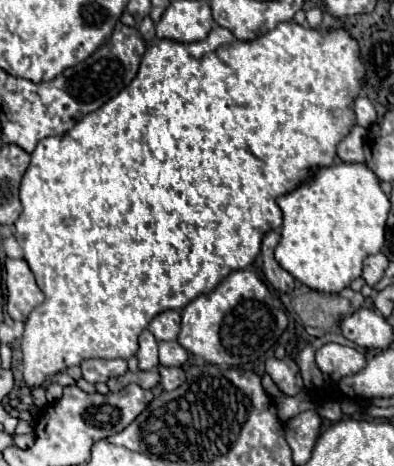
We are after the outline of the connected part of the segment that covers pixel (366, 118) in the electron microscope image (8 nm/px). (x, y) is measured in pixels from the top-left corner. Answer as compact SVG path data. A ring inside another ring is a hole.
M360 95L356 97L356 103L354 103L354 111L356 111L356 123L364 129L368 129L370 125L376 123L376 111L372 107L372 103L368 101L366 95Z

